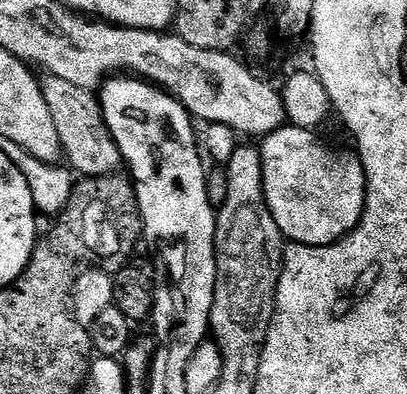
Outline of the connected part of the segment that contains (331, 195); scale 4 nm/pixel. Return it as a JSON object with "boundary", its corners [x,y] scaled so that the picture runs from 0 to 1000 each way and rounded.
{"boundary":[[[698,320],[683,325],[678,335],[663,335],[661,343],[644,348],[636,396],[646,404],[646,480],[661,533],[681,563],[681,574],[695,589],[708,612],[727,619],[769,619],[776,624],[801,624],[823,617],[855,599],[872,576],[882,571],[882,558],[892,551],[892,528],[902,520],[902,444],[892,429],[892,416],[882,409],[880,393],[870,383],[830,386],[823,376],[811,376],[803,365],[791,365],[774,348],[776,338],[759,325],[730,325],[722,320]]]}

